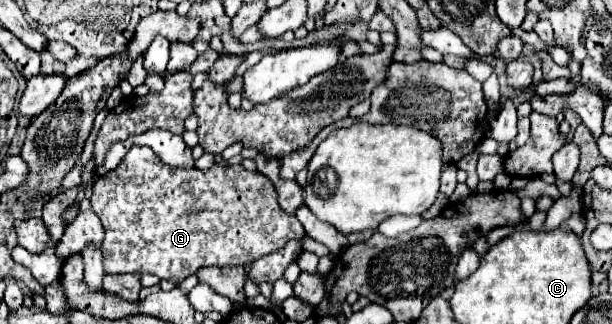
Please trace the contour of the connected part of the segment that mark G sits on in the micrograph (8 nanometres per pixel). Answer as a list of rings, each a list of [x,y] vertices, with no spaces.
[[[131,147],[125,159],[121,159],[113,171],[93,185],[91,209],[105,229],[105,241],[101,247],[105,273],[151,273],[159,279],[171,281],[173,285],[197,273],[201,267],[245,265],[281,249],[291,239],[305,237],[305,229],[299,219],[279,207],[277,191],[265,175],[251,173],[241,165],[213,165],[209,171],[171,169],[161,163],[149,147]]]

